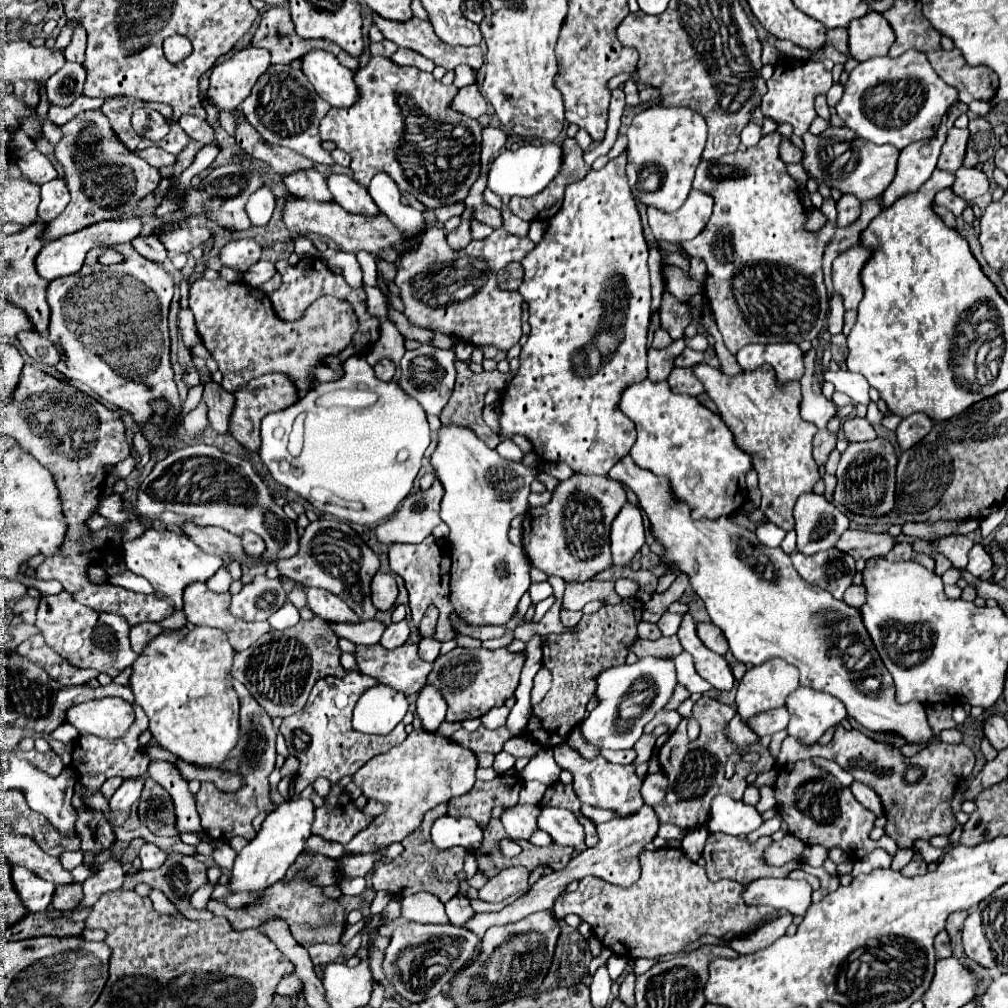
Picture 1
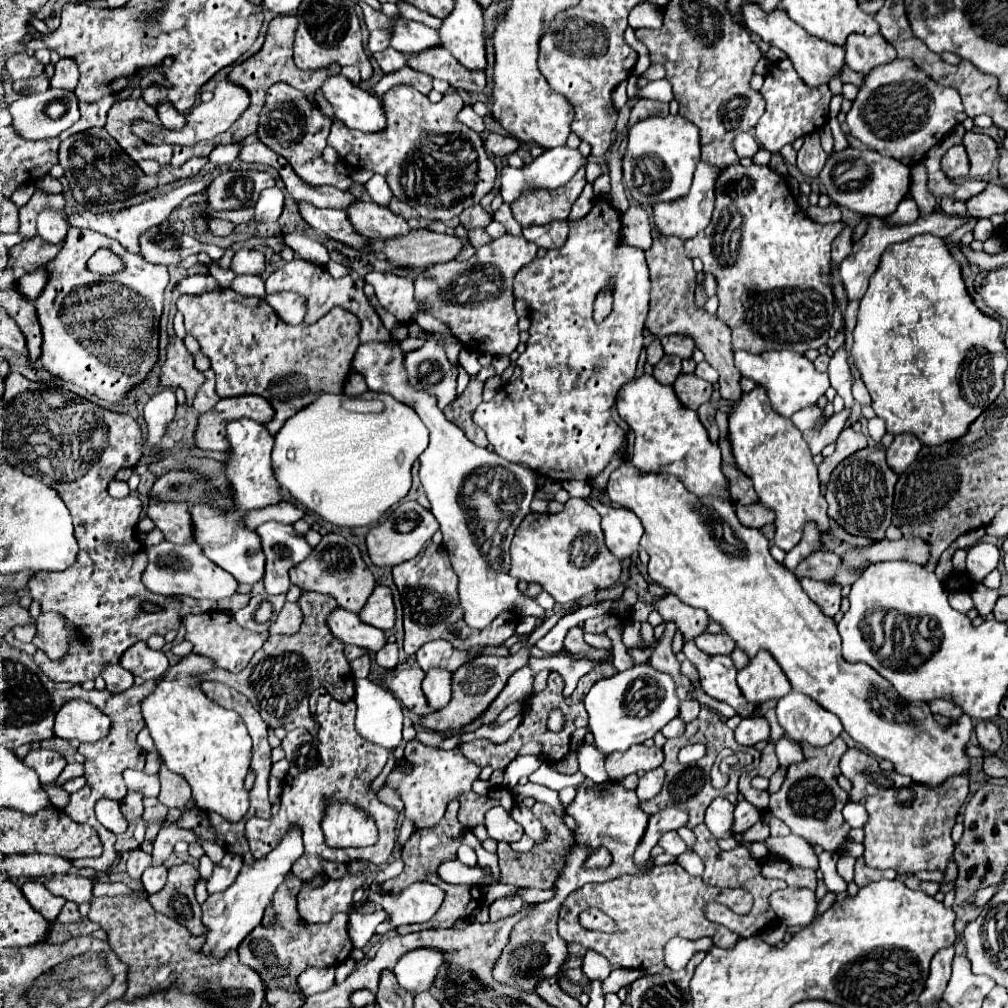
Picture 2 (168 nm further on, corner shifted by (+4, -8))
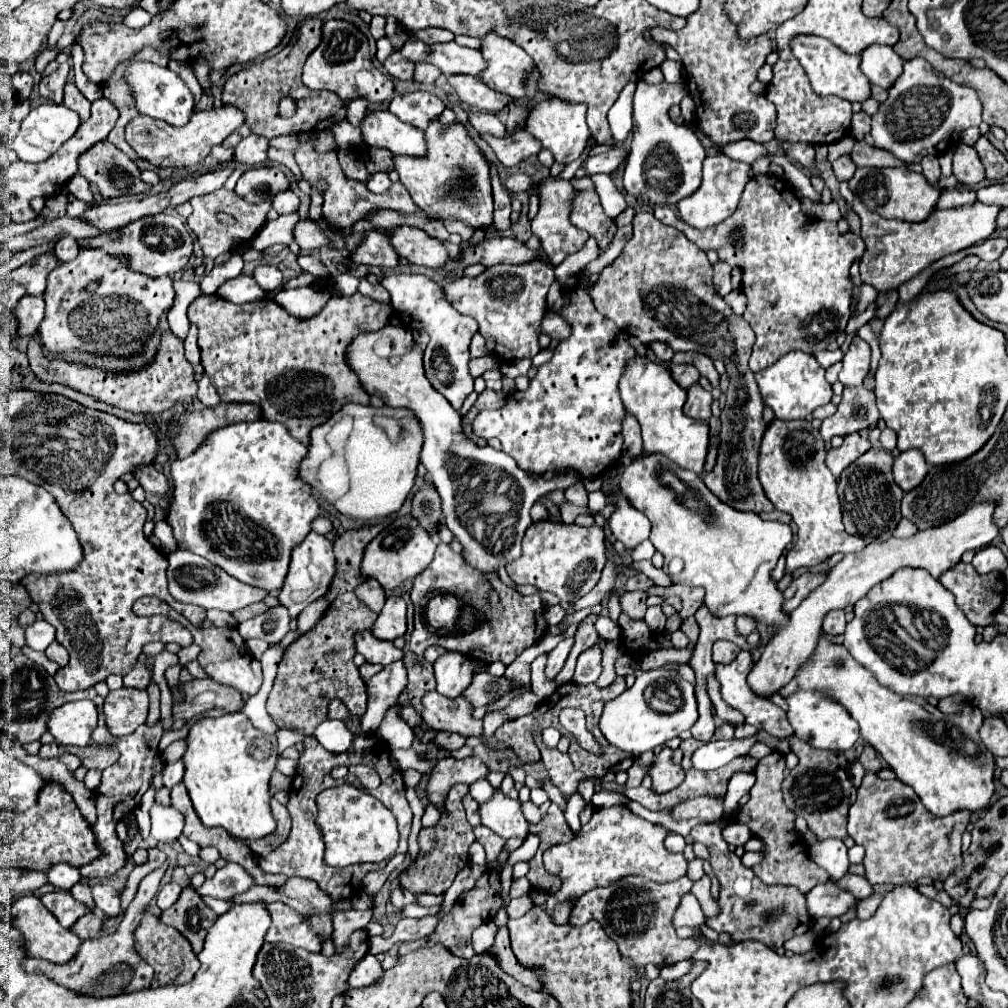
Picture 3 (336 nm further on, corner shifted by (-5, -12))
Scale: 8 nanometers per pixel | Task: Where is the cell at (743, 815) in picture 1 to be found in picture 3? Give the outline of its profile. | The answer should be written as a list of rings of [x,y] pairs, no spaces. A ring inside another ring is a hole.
[[[738,771],[732,775],[730,783],[728,783],[728,793],[724,797],[724,813],[720,817],[720,825],[728,825],[730,821],[736,819],[738,813],[738,803],[742,799],[742,795],[746,795],[750,791],[750,787],[754,785],[754,775]]]

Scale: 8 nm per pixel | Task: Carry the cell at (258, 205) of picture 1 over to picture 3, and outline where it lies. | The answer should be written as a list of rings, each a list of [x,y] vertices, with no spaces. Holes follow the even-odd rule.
[[[286,189],[286,191],[280,191],[274,195],[272,205],[278,211],[278,215],[288,215],[288,213],[294,213],[300,203],[298,203],[298,197],[290,189]]]

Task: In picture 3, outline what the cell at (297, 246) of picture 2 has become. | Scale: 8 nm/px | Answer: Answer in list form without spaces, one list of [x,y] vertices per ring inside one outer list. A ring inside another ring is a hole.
[[[296,212],[279,216],[276,221],[268,221],[262,225],[262,231],[258,231],[256,239],[252,239],[252,247],[256,251],[262,251],[270,245],[282,243],[288,247],[294,241],[293,229],[299,221],[299,215]]]

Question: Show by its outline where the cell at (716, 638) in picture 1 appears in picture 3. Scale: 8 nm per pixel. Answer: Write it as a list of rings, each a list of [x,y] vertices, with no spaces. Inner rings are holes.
[[[716,641],[712,647],[712,659],[714,663],[730,663],[740,653],[740,647],[732,641]]]

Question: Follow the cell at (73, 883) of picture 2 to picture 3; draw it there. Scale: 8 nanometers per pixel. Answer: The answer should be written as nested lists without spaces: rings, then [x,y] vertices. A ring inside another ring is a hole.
[[[96,883],[90,889],[92,889],[92,897],[94,897],[96,907],[100,907],[108,917],[114,917],[120,913],[120,895],[114,887],[104,885],[104,883]]]

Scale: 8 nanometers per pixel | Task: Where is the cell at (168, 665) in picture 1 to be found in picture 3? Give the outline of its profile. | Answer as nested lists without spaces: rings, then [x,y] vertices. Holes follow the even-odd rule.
[[[226,713],[220,717],[198,719],[186,735],[184,785],[190,793],[194,809],[206,827],[224,827],[238,839],[260,839],[274,831],[270,813],[268,779],[276,765],[277,752],[258,761],[248,753],[254,739],[264,737],[242,713]]]

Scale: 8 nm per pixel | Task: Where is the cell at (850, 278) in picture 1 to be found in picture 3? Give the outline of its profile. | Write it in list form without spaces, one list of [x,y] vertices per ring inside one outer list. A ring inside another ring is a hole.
[[[844,181],[840,183],[840,195],[852,205],[852,209],[862,219],[862,239],[866,243],[866,249],[874,249],[874,243],[878,239],[882,239],[882,243],[886,245],[886,249],[884,249],[886,253],[882,257],[882,263],[878,263],[876,267],[870,267],[870,257],[868,255],[864,255],[862,261],[860,261],[862,283],[872,285],[878,293],[898,289],[902,283],[910,281],[922,269],[926,269],[934,261],[942,259],[944,255],[964,251],[964,249],[984,241],[984,239],[988,239],[996,231],[996,213],[1000,211],[1000,207],[984,205],[984,203],[976,201],[972,207],[934,209],[928,215],[928,219],[924,219],[920,223],[908,223],[908,221],[884,219],[878,213],[874,213],[870,209],[864,209],[864,205],[860,205],[860,201],[856,201],[856,197],[852,197],[852,191],[848,189],[848,185]],[[880,231],[886,231],[886,233],[880,237]]]

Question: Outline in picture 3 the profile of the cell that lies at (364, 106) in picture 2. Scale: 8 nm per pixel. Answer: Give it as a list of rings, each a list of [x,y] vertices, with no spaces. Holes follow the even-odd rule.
[[[386,109],[366,111],[360,129],[364,143],[370,147],[384,147],[392,153],[404,155],[424,155],[422,129],[400,121]]]

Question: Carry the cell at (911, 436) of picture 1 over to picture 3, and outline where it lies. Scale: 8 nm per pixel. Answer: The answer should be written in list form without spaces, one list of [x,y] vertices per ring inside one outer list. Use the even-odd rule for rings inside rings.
[[[920,449],[902,451],[894,459],[894,479],[904,491],[914,489],[914,485],[920,485],[926,473],[928,473],[928,463],[920,453]]]

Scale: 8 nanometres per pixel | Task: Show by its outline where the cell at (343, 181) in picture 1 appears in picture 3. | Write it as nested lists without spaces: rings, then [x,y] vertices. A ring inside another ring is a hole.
[[[408,225],[392,227],[388,241],[392,241],[390,245],[396,249],[400,257],[416,265],[442,267],[446,261],[450,261],[446,247],[416,227],[408,227]]]

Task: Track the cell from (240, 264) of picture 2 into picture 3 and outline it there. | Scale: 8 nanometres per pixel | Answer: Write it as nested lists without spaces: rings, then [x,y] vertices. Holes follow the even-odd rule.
[[[260,263],[260,265],[254,269],[254,279],[256,279],[256,283],[258,283],[262,289],[266,289],[268,293],[282,285],[282,273],[278,271],[278,267],[268,265],[268,263]]]

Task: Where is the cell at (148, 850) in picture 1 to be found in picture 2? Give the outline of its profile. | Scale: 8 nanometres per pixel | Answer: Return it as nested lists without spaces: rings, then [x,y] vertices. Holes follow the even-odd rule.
[[[147,867],[143,873],[143,887],[149,895],[163,889],[163,883],[167,883],[167,867]]]

